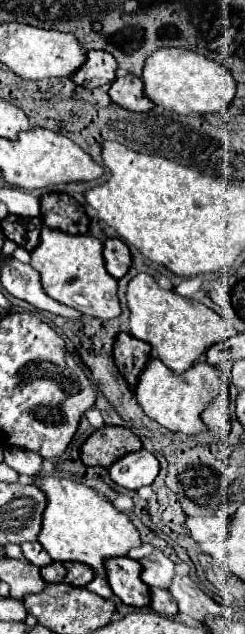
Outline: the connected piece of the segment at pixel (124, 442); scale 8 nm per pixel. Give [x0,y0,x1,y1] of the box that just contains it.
[81,426,141,468]

